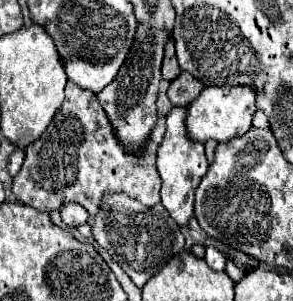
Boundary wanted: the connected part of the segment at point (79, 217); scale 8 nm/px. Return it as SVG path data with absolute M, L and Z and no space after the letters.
M66 202L60 206L60 216L62 216L62 222L68 224L68 226L78 226L78 224L86 224L88 222L88 212L74 204L74 202Z

